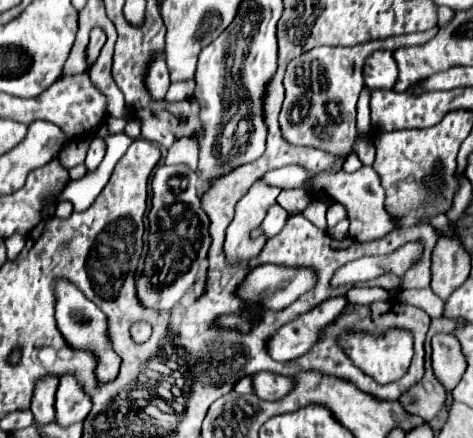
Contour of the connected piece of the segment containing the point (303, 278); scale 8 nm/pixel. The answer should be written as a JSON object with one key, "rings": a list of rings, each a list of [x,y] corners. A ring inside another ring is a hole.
{"rings":[[[265,264],[249,272],[237,296],[247,304],[257,304],[261,310],[281,310],[313,284],[315,276],[311,270]]]}

